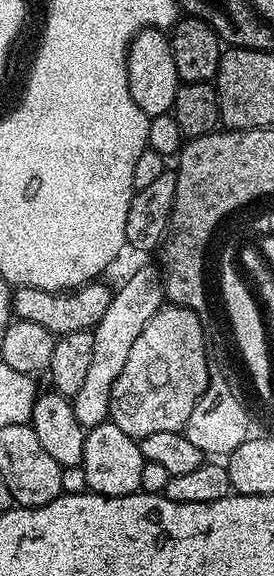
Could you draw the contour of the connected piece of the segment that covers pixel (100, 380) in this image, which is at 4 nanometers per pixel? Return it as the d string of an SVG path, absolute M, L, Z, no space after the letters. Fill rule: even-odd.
M144 266L136 270L124 283L115 287L110 308L102 320L92 330L94 336L94 353L90 368L86 372L86 380L82 380L82 388L70 399L74 408L74 416L78 416L78 424L91 428L109 421L110 392L114 388L114 380L118 380L118 372L126 365L130 357L130 348L134 348L134 340L138 340L138 332L150 324L150 316L157 314L161 306L165 305L164 283L159 269Z

